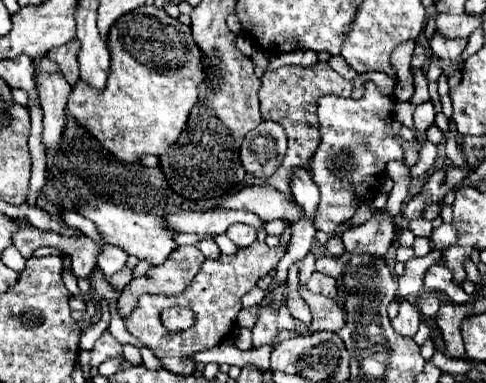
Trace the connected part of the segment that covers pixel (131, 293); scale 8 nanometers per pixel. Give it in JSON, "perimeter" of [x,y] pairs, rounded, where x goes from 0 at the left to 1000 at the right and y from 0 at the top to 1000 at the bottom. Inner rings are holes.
{"perimeter":[[[364,645],[360,666],[348,671],[335,692],[311,697],[294,723],[274,728],[249,765],[241,786],[241,817],[257,833],[274,817],[290,770],[368,770],[397,723],[409,713],[422,671],[405,645]]]}

